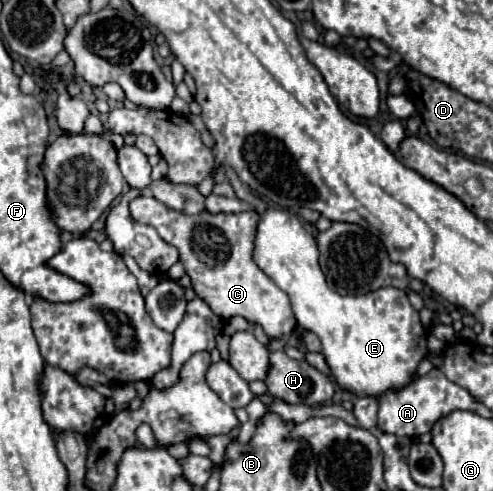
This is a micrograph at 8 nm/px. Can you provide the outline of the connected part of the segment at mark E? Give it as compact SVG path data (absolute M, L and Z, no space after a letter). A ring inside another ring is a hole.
M269 208L257 228L255 238L255 262L257 266L291 298L291 308L297 324L303 330L311 330L319 336L325 362L341 390L355 396L379 398L389 390L401 390L417 378L417 366L427 356L427 328L419 320L419 312L409 304L405 290L379 288L361 296L341 296L333 292L319 268L319 250L315 238L303 228L297 216L287 210Z

